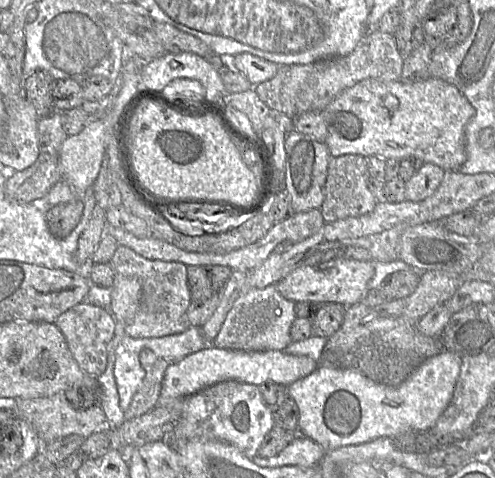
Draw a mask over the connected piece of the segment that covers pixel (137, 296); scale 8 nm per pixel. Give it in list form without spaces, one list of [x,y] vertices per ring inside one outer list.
[[[117,275],[115,276],[115,282],[111,287],[111,301],[110,310],[111,315],[115,316],[115,326],[116,320],[118,320],[123,326],[128,326],[134,319],[136,312],[140,305],[142,294],[142,287],[137,278]]]

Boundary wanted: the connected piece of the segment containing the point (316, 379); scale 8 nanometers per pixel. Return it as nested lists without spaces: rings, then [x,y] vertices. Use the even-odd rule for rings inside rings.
[[[441,351],[427,359],[397,386],[382,385],[351,369],[319,365],[309,376],[287,387],[299,408],[299,433],[328,451],[378,438],[395,438],[406,432],[430,430],[453,397],[460,368],[461,356]]]

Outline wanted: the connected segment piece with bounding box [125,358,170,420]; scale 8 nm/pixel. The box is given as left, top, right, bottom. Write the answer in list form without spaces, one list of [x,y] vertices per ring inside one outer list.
[[[158,358],[152,367],[145,367],[146,376],[125,412],[126,420],[148,413],[159,404],[163,377],[169,365],[166,360]]]

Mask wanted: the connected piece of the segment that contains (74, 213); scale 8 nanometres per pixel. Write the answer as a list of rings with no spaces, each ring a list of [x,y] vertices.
[[[81,196],[69,203],[46,206],[45,221],[50,233],[57,239],[67,237],[80,222],[83,209]]]

